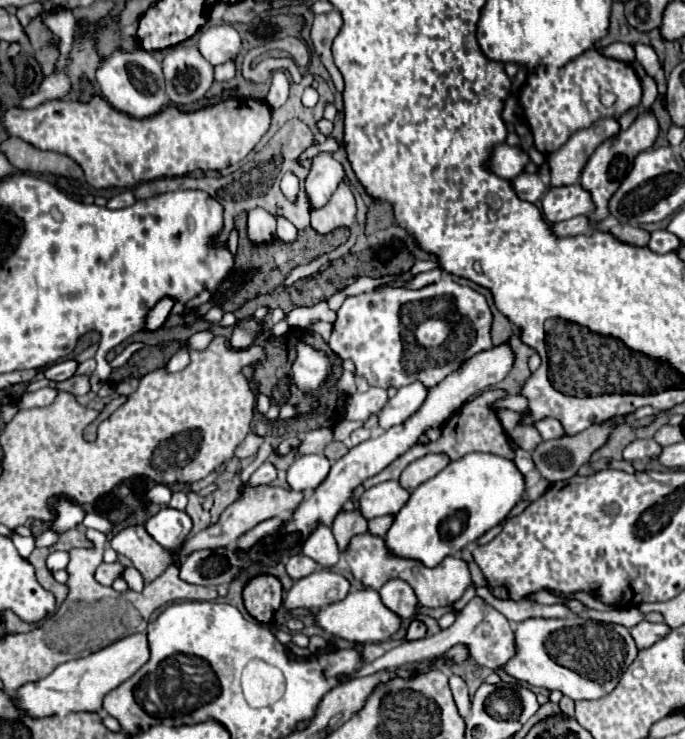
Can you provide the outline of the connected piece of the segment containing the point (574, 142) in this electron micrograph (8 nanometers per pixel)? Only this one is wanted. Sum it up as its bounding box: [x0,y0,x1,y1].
[548,118,620,188]

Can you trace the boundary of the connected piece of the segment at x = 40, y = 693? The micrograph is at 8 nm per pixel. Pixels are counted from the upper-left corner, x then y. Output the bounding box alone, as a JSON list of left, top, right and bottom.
[18,632,150,716]

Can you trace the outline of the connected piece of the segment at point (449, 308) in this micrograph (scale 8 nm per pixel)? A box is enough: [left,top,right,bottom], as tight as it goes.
[330,280,492,388]

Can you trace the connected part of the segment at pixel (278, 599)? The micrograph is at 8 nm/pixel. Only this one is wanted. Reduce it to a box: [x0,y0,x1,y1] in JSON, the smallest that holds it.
[244,576,282,624]

